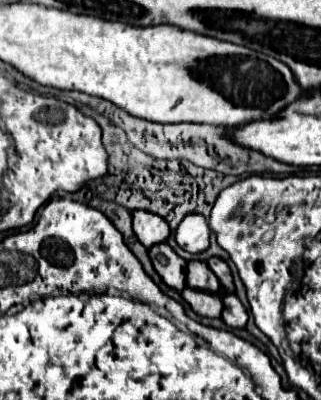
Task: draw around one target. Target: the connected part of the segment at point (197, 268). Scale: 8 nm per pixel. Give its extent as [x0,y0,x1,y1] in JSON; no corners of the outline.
[186,261,220,293]

